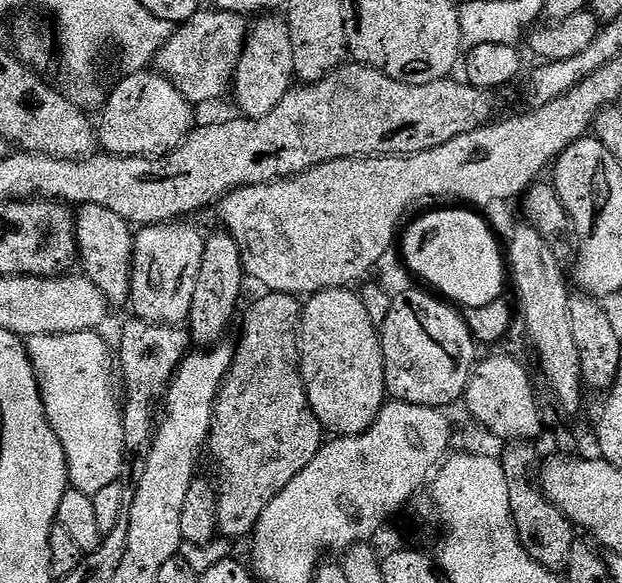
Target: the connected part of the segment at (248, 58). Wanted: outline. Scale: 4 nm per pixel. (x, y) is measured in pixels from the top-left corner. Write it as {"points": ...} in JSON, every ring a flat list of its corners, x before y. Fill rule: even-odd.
{"points":[[262,16,255,22,258,23,249,27,246,46,242,50,232,83,232,95,238,101,237,113,251,120,268,116,268,112,272,112,272,108,284,100,296,82,289,26,278,16]]}

